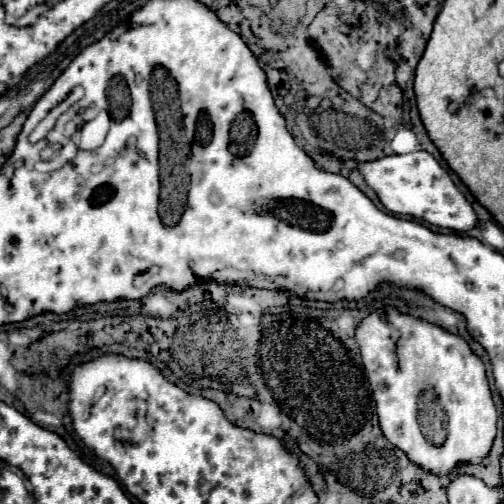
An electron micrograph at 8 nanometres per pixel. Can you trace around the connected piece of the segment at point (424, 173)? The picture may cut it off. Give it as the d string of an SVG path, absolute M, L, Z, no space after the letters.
M416 150L398 156L384 156L380 160L366 164L358 164L352 160L344 164L348 168L360 170L364 174L366 184L378 194L384 208L394 214L410 216L414 220L422 220L438 228L452 228L454 232L468 232L478 222L474 208L450 180L450 174L426 150Z

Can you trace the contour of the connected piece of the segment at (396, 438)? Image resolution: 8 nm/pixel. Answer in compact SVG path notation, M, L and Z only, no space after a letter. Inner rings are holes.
M388 310L382 314L372 312L368 318L364 318L360 322L360 326L356 328L356 342L360 346L362 362L364 362L368 380L370 380L374 400L376 400L380 430L392 446L400 448L414 466L418 466L430 474L450 476L452 472L456 472L456 468L460 464L482 464L482 460L488 456L492 442L496 438L496 432L498 432L498 428L496 428L498 412L492 402L484 362L476 354L472 354L470 346L460 336L454 336L454 334L442 330L440 326L428 324L424 320L416 320L412 316L404 316L394 310ZM428 388L438 394L438 398L442 400L444 412L450 418L450 424L448 424L450 432L448 432L448 440L444 446L428 444L418 426L418 398Z

